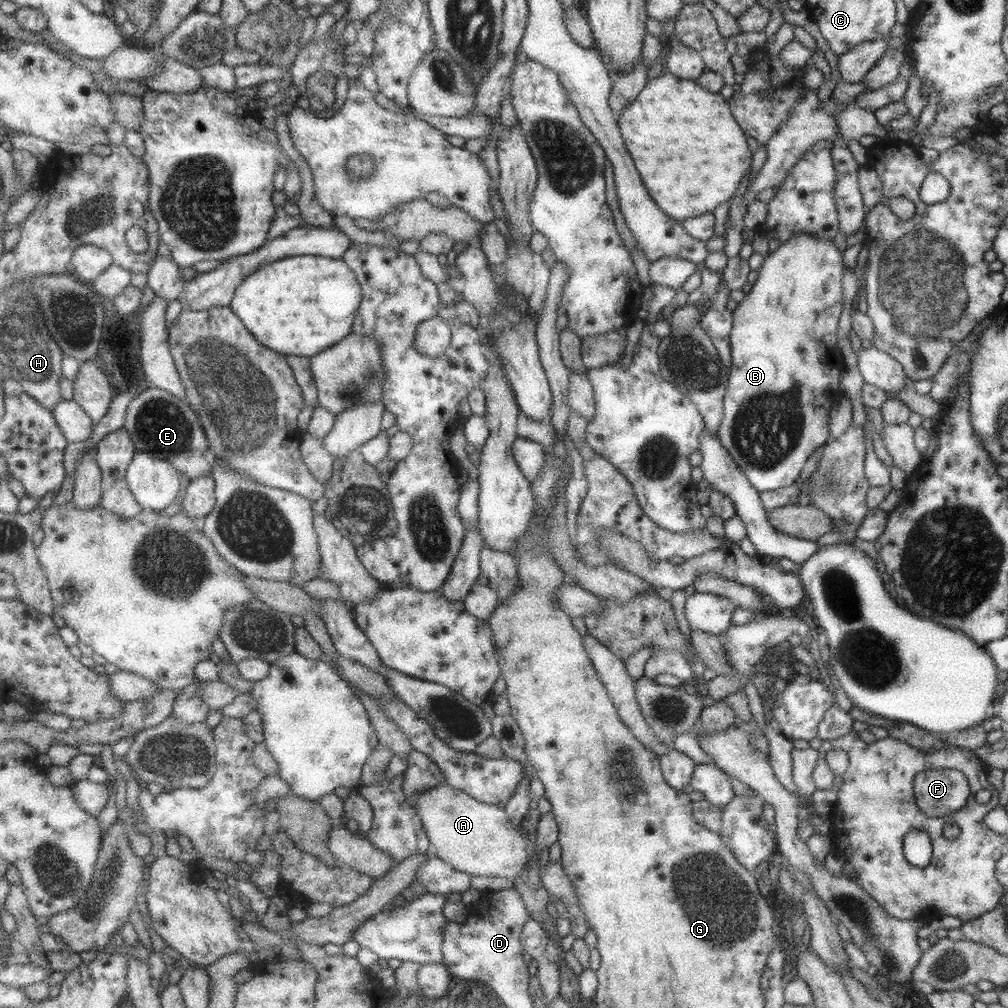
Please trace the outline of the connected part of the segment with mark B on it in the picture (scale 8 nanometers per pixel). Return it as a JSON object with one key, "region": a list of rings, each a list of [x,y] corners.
{"region":[[[797,234],[781,243],[774,251],[763,256],[763,261],[757,269],[757,278],[748,292],[744,293],[742,300],[732,311],[732,325],[730,331],[730,358],[731,365],[728,369],[727,387],[722,399],[723,418],[716,435],[721,446],[731,456],[732,462],[743,472],[751,486],[757,492],[774,491],[799,482],[799,473],[808,457],[815,448],[820,447],[829,440],[827,422],[829,410],[836,404],[843,394],[839,387],[842,366],[842,354],[836,346],[837,324],[841,315],[842,306],[842,252],[833,244],[833,240],[819,238],[815,234]]]}

